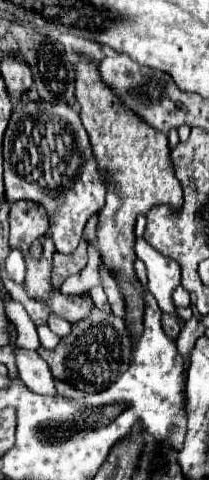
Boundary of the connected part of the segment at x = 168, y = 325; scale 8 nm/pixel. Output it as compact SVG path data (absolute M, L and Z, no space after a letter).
M164 314L162 316L162 330L168 334L168 338L172 338L172 340L176 340L178 338L178 334L180 334L180 322L174 318L174 316L170 316L170 314Z

